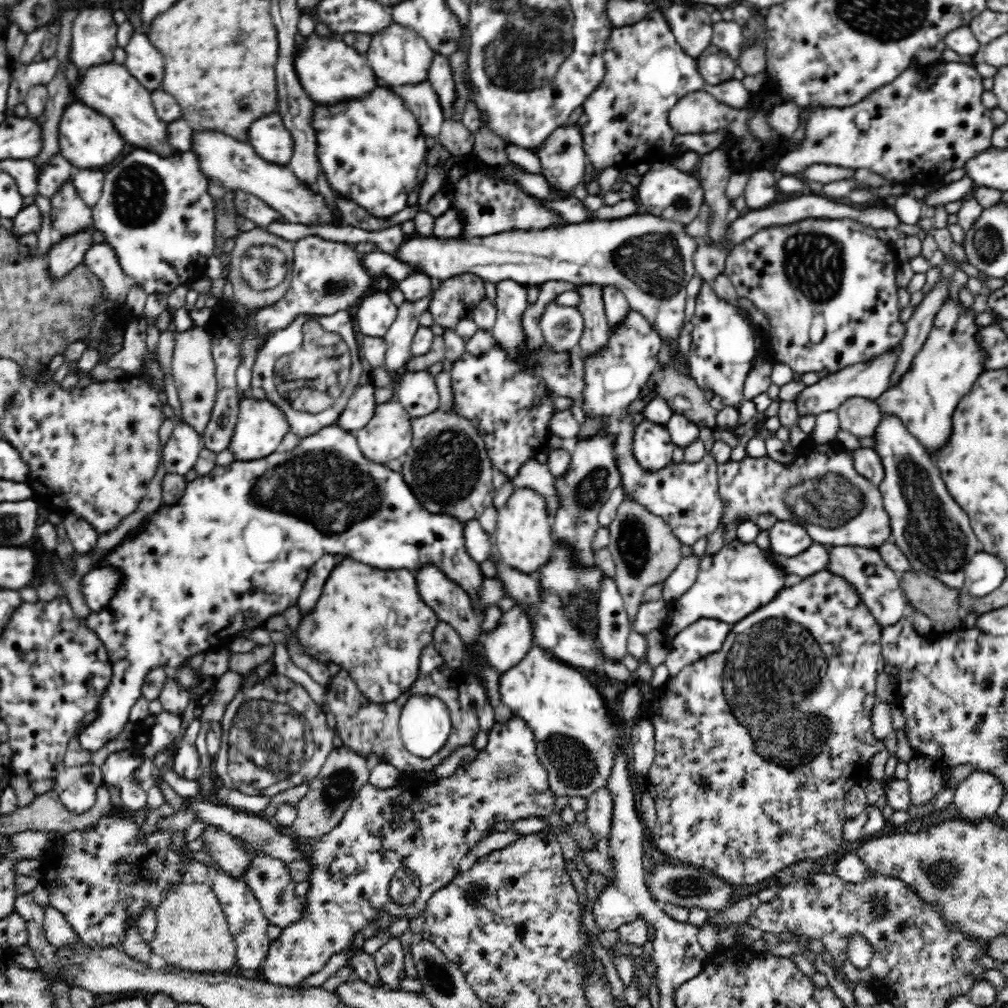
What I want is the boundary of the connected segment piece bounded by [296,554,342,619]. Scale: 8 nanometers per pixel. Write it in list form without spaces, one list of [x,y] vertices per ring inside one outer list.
[[[325,554],[320,560],[317,560],[314,565],[310,566],[306,582],[304,583],[296,604],[301,619],[314,610],[314,606],[316,606],[320,594],[322,594],[324,582],[328,580],[332,568],[338,566],[338,560],[342,560],[342,558],[332,556],[331,554]]]

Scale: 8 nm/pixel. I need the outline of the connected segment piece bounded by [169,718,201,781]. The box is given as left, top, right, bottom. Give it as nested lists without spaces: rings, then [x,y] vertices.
[[[199,718],[193,719],[192,723],[186,728],[186,734],[176,748],[173,759],[169,762],[170,768],[180,778],[196,781],[199,772],[199,756],[195,740],[200,728]]]

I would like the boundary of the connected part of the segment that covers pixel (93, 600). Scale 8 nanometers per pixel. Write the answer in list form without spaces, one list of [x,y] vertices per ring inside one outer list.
[[[110,567],[93,568],[80,578],[80,591],[84,595],[88,608],[96,612],[106,608],[120,580],[122,580],[122,573]]]

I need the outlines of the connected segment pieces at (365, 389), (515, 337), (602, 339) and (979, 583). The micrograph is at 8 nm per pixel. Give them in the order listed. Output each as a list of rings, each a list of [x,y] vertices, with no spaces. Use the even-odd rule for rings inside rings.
[[[373,383],[359,386],[350,397],[346,406],[344,406],[342,414],[338,416],[340,424],[338,422],[335,424],[353,433],[364,428],[370,418],[372,418],[374,408],[376,408],[374,388],[375,385]]]
[[[503,280],[496,283],[497,320],[492,330],[494,345],[508,353],[518,367],[529,367],[529,340],[524,332],[522,318],[529,306],[526,301],[526,289],[514,280]]]
[[[578,284],[574,291],[579,295],[579,304],[575,308],[580,312],[584,320],[584,332],[582,333],[579,345],[583,354],[590,354],[596,350],[602,350],[608,342],[608,317],[606,317],[604,299],[600,284]]]
[[[984,550],[966,563],[964,574],[963,589],[980,598],[996,590],[1007,577],[1004,561]]]

